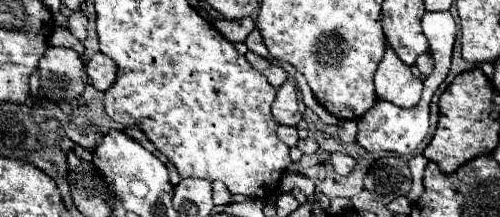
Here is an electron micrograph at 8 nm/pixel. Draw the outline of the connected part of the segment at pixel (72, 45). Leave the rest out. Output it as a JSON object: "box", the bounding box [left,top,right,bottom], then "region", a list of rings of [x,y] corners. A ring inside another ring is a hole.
{"box":[50,27,84,53],"region":[[[56,27],[52,31],[52,37],[50,37],[50,45],[52,47],[68,47],[68,49],[74,49],[76,53],[84,53],[84,45],[82,41],[78,41],[66,27]]]}

